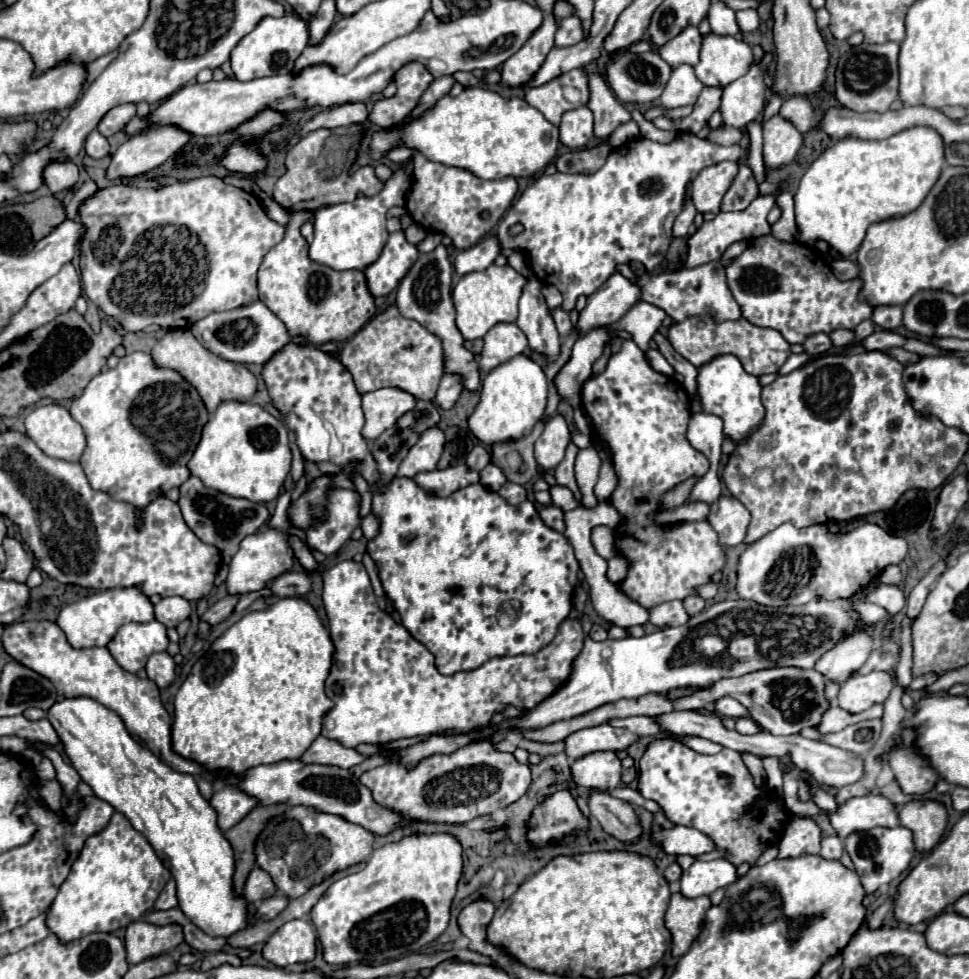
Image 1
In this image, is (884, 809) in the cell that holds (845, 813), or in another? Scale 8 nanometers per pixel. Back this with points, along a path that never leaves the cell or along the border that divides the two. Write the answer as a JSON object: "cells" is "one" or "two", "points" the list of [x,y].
{"cells":"one","points":[[865,812]]}

